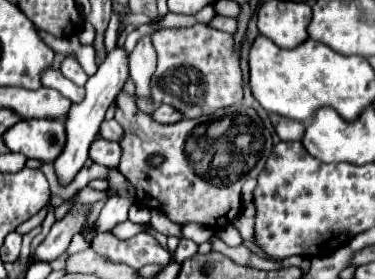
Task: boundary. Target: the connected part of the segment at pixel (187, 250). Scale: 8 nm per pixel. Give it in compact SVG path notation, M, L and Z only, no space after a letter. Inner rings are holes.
M181 238L179 246L177 246L177 250L175 250L175 258L177 258L177 262L183 262L183 260L191 258L193 254L197 254L197 250L199 250L199 246L197 246L193 240Z

